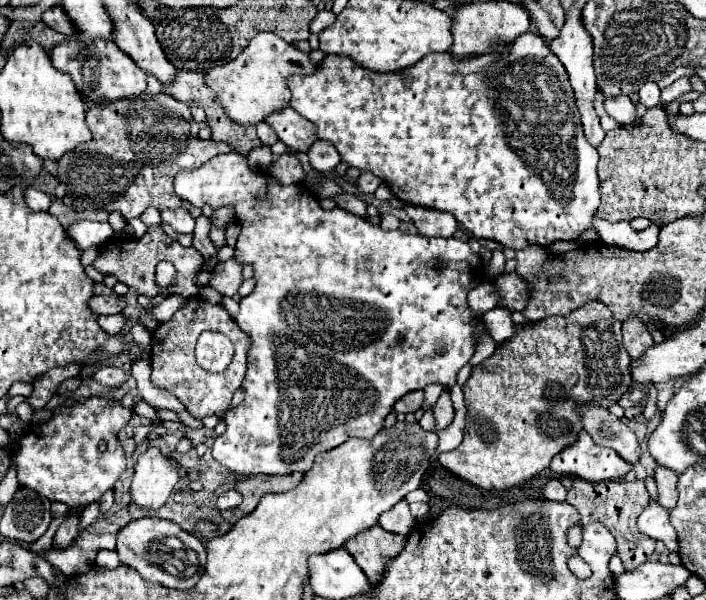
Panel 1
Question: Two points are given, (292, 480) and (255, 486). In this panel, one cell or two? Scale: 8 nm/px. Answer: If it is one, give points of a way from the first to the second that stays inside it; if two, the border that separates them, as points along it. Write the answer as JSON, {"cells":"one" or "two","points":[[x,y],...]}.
{"cells":"one","points":[[274,486]]}

